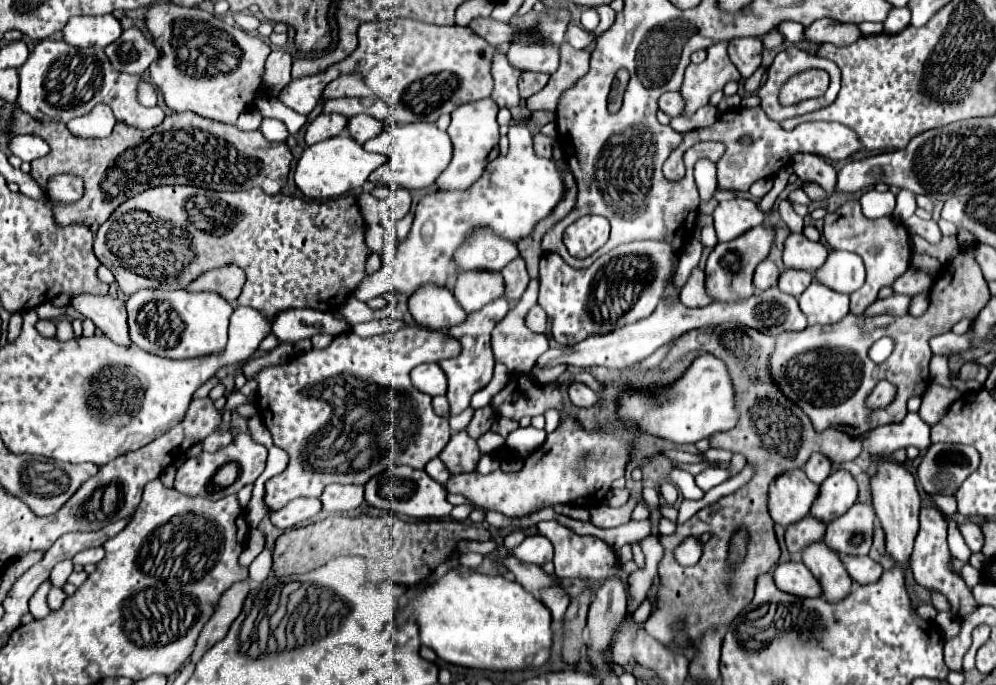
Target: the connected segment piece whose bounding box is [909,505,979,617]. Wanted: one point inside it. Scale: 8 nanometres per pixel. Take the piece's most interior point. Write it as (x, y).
(930, 556)

